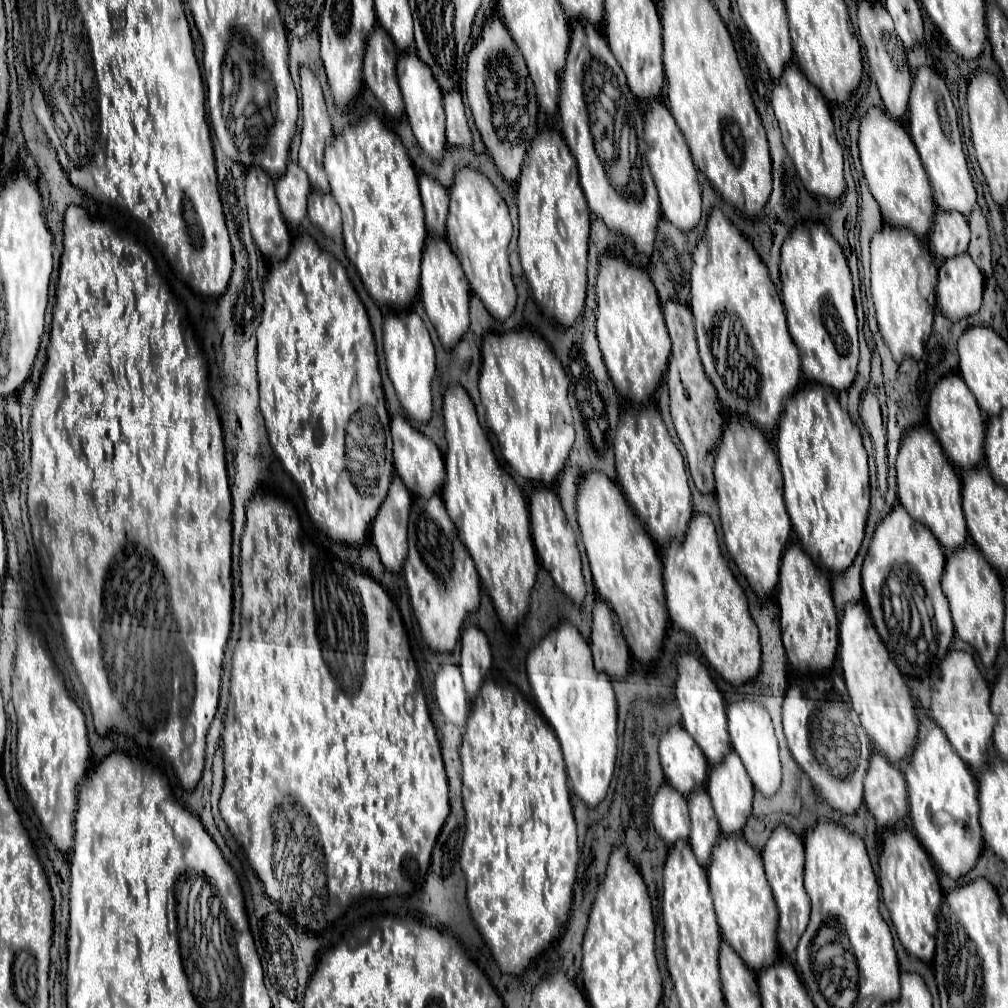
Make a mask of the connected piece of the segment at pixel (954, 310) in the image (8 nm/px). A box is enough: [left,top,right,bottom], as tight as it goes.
[937,254,985,322]

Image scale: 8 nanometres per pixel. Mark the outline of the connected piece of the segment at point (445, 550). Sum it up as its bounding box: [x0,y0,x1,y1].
[403,494,481,652]

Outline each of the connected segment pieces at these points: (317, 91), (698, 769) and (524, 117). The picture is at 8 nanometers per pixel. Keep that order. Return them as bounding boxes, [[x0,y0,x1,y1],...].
[[299,66,333,190],[659,724,709,796],[465,14,537,182]]

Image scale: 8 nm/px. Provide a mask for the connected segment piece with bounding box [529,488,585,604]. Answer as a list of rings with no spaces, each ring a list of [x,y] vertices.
[[[539,488],[531,500],[529,500],[529,514],[531,514],[531,536],[533,536],[533,544],[537,550],[537,556],[541,558],[543,566],[549,570],[549,574],[553,576],[555,584],[575,602],[575,604],[583,604],[585,598],[585,582],[583,582],[583,574],[581,574],[581,556],[577,550],[577,542],[575,542],[575,534],[565,518],[565,512],[561,508],[561,502],[557,498],[557,494],[549,488]]]

